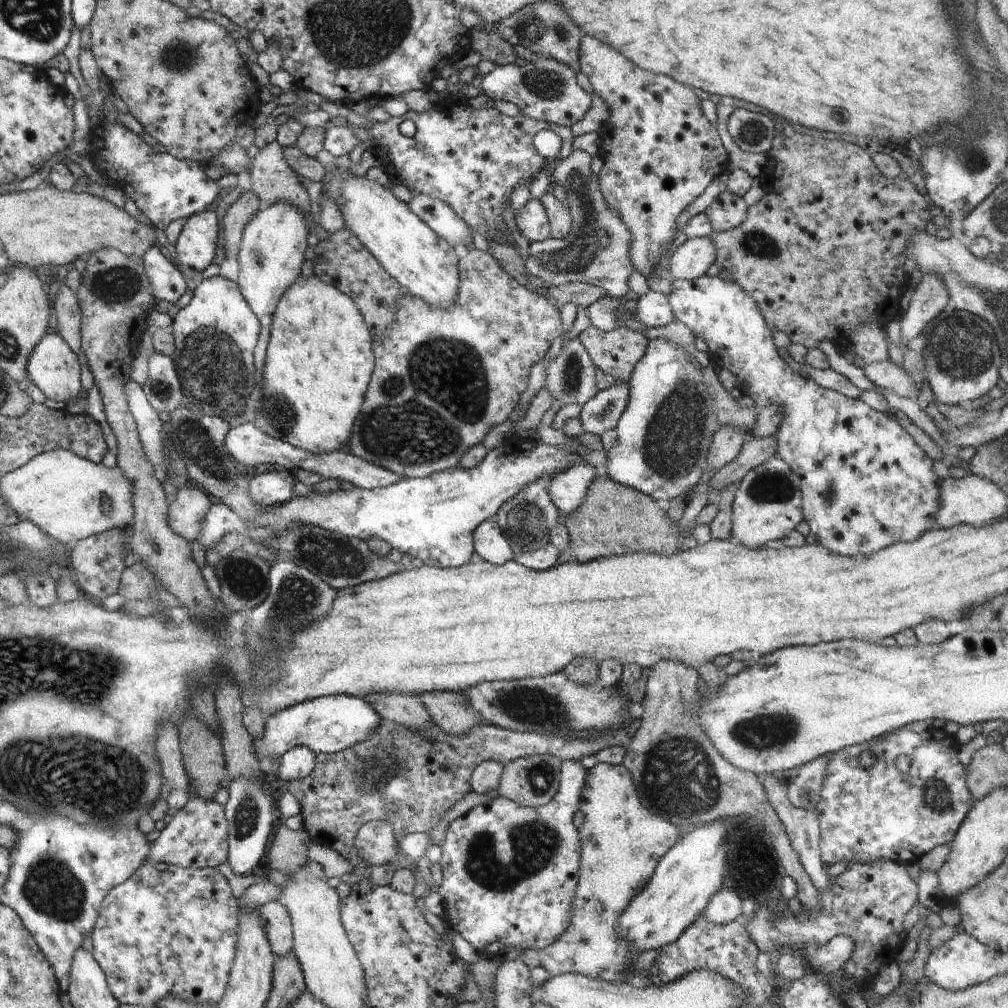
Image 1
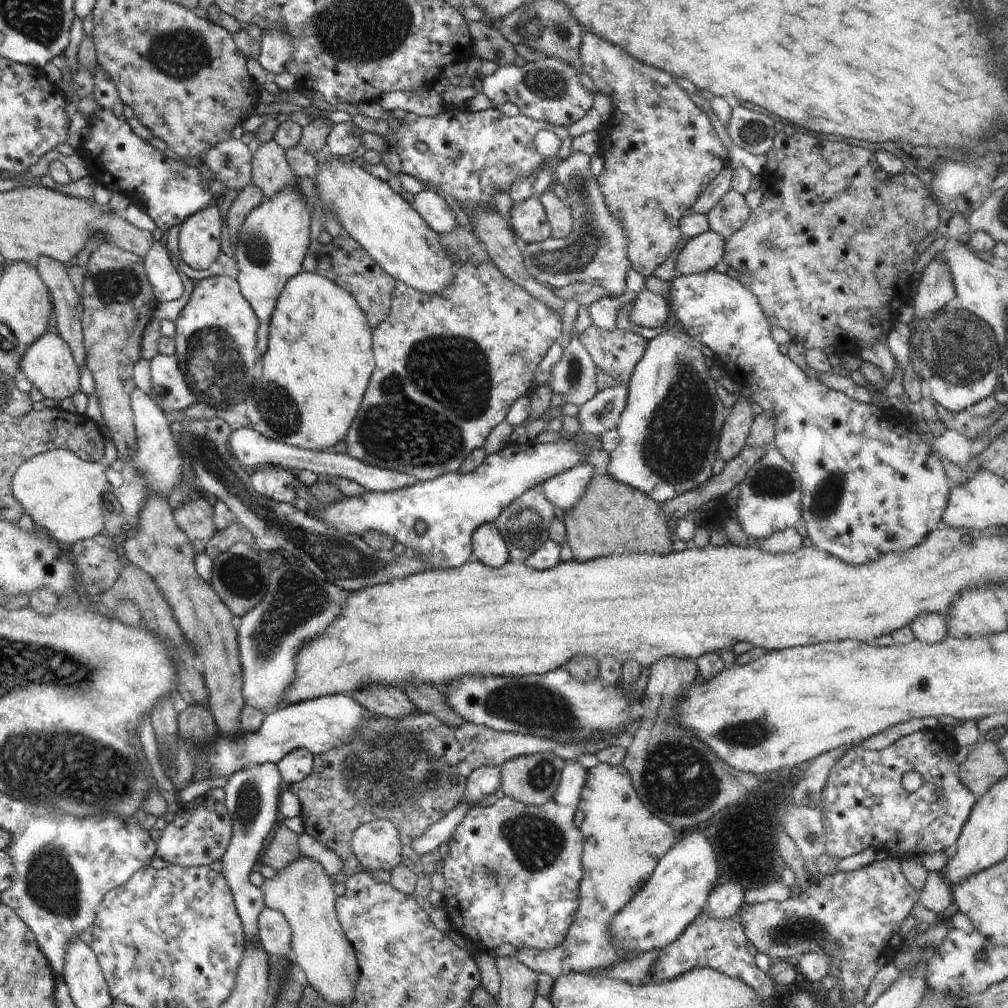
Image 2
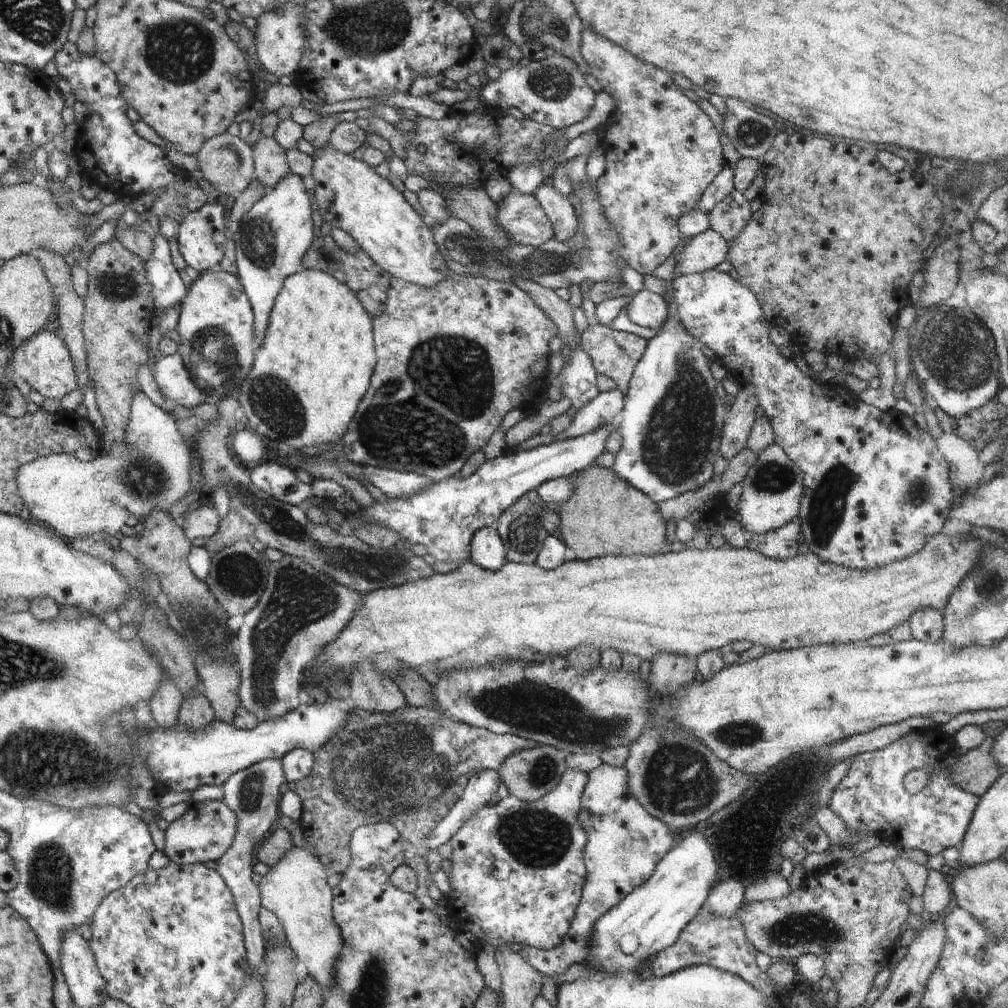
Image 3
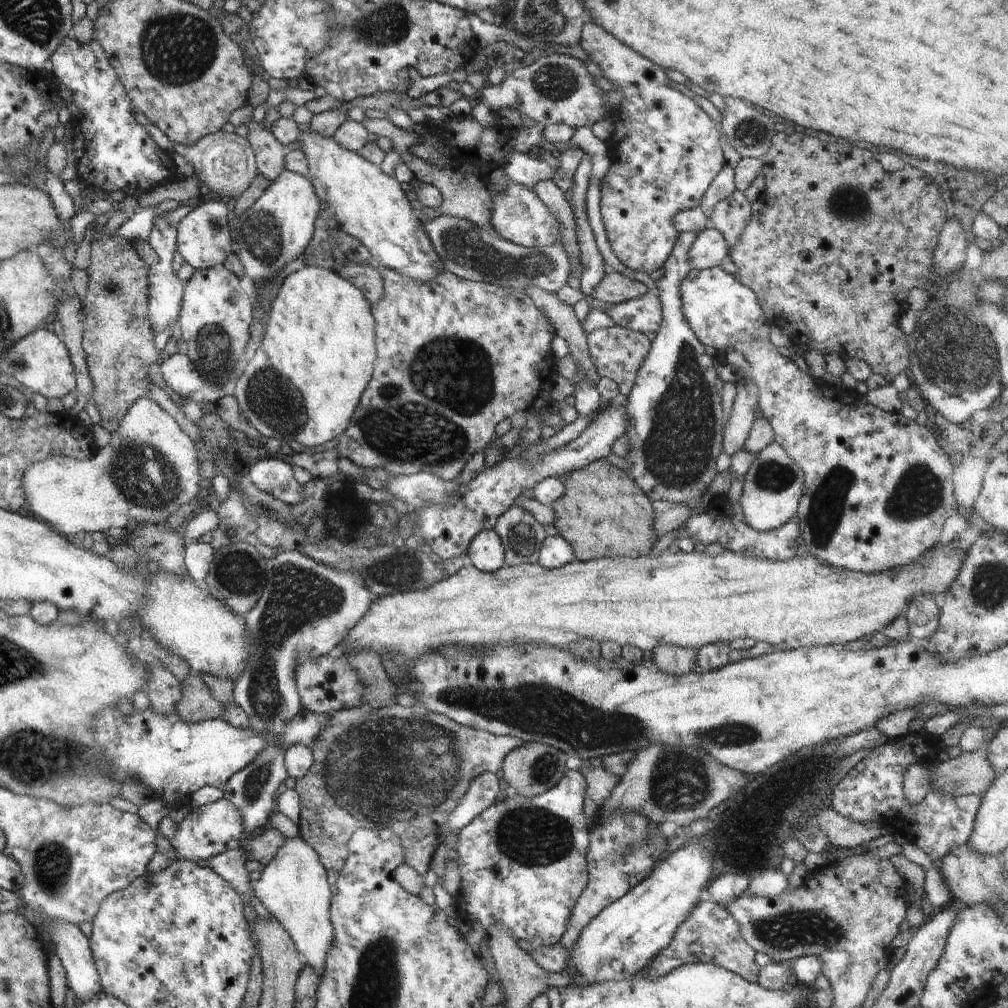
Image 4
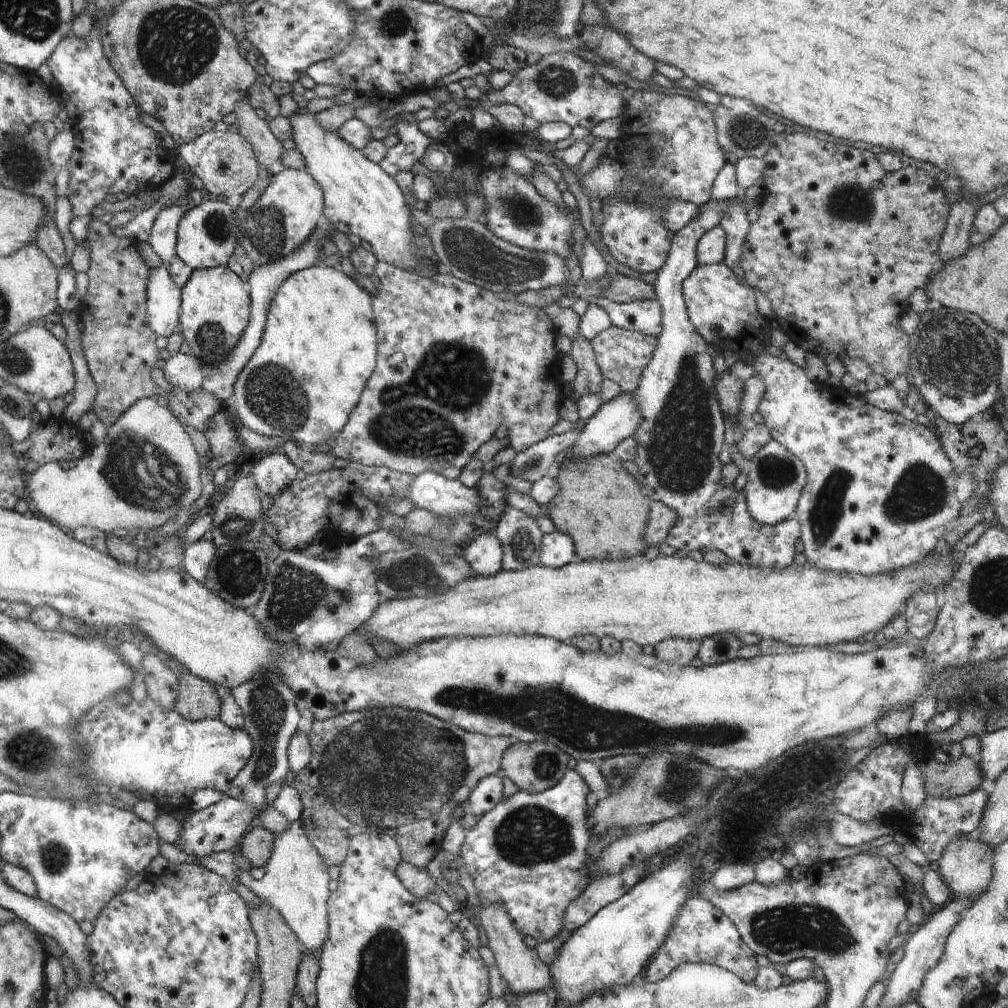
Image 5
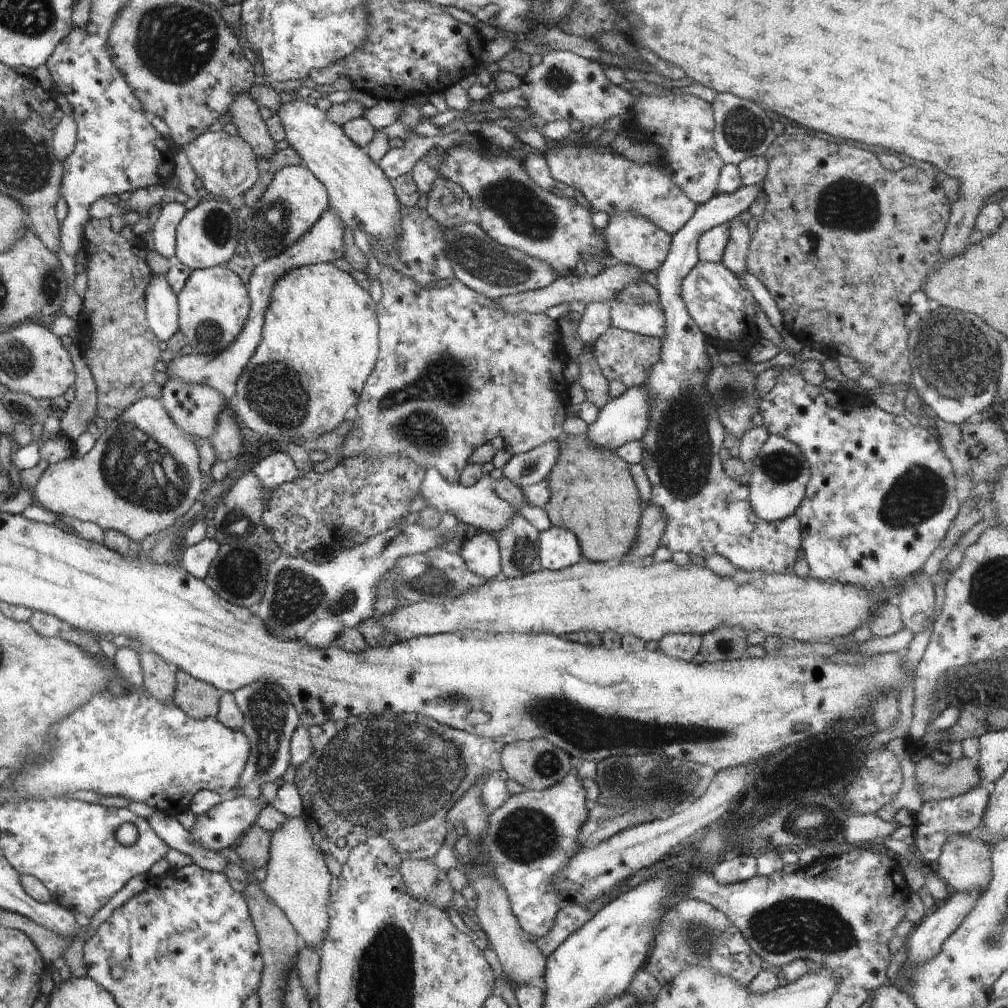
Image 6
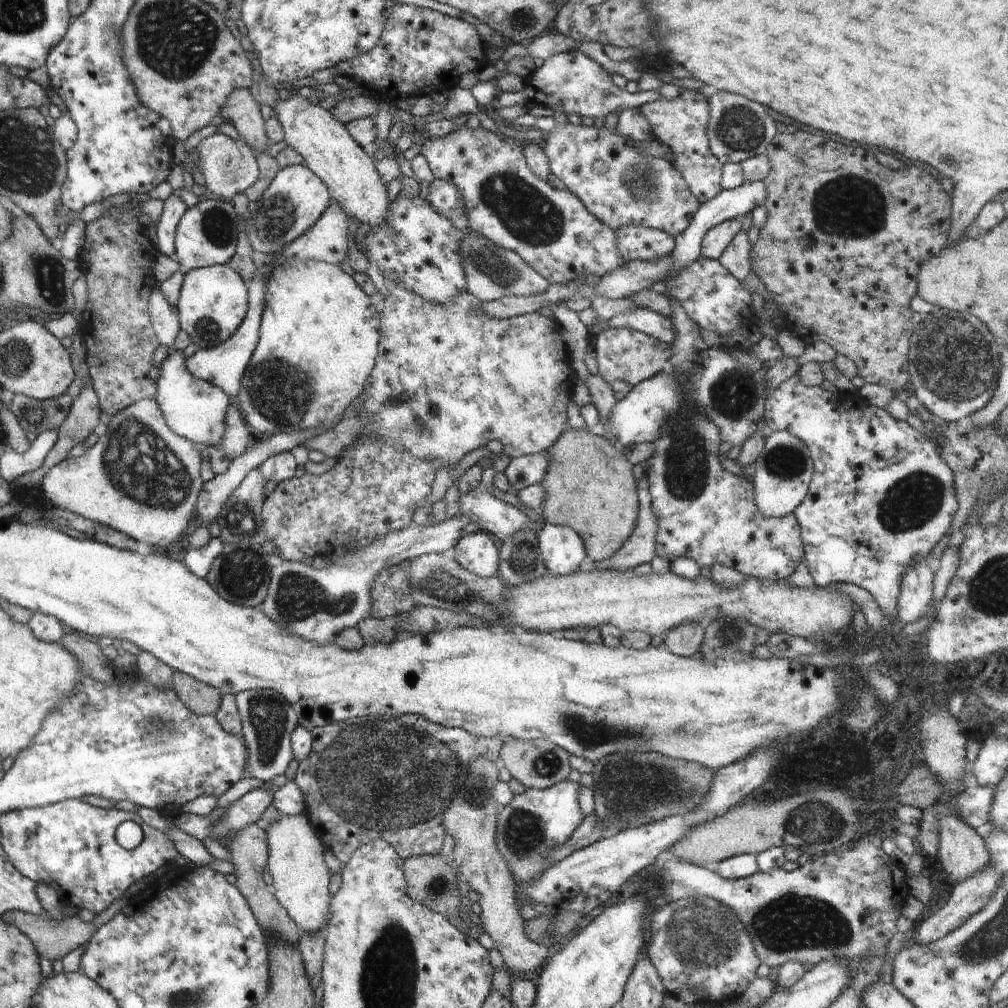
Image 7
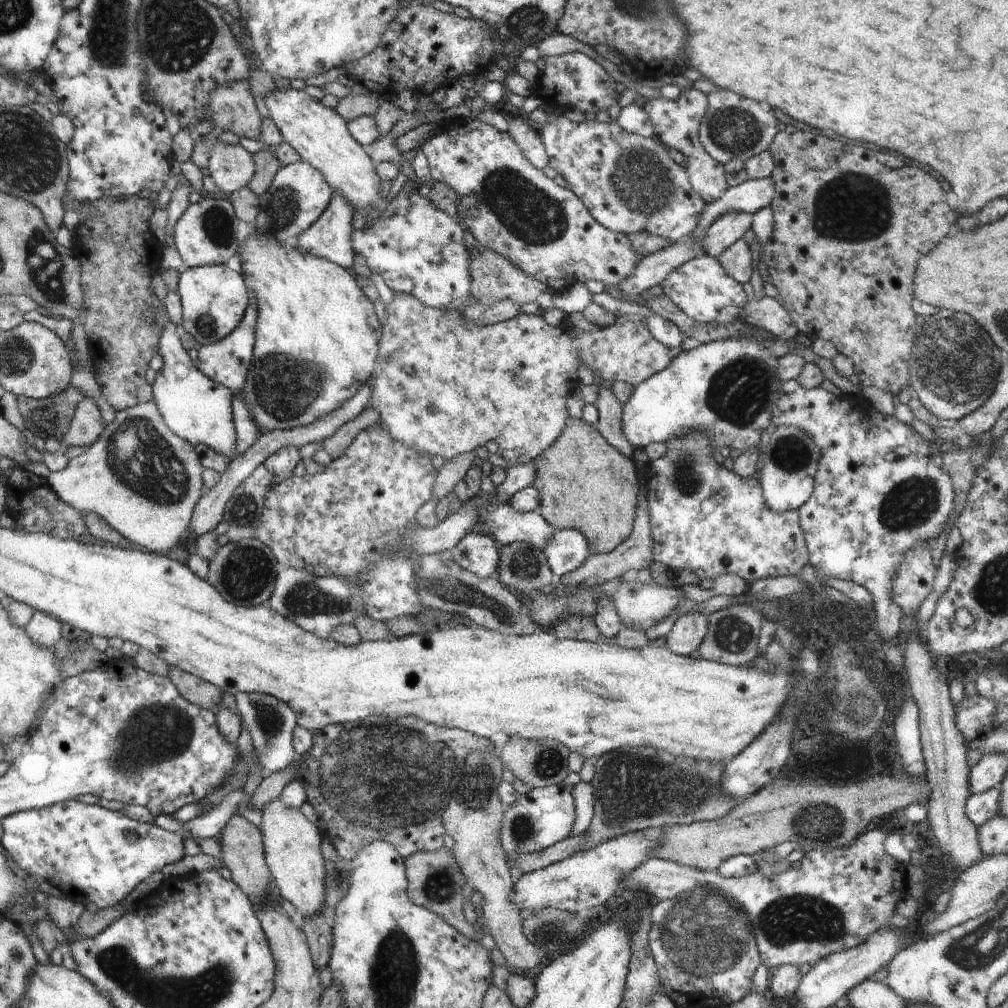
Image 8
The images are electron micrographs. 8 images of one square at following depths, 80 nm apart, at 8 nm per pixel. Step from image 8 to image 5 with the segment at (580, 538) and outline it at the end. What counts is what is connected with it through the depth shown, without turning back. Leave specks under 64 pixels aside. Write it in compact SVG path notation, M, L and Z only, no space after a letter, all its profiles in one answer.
M555 529L542 537L539 564L543 567L557 569L577 559L575 542L568 533Z

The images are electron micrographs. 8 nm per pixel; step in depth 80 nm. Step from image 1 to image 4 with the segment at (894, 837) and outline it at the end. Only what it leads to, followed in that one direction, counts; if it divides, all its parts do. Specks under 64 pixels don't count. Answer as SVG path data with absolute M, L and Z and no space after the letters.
M906 734L888 739L871 749L844 778L841 777L840 783L831 790L834 797L831 806L857 823L876 823L894 835L900 834L906 841L920 847L934 863L940 862L954 847L960 847L969 840L983 797L979 794L956 796L930 790L920 804L907 802L903 791L906 769L918 762L936 760L944 747L941 736L930 734Z

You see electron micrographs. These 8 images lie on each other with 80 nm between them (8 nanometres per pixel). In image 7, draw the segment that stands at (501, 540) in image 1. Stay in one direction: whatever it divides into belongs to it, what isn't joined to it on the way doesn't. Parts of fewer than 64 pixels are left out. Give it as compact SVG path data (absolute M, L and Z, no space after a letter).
M484 530L462 537L455 546L455 559L476 576L493 577L499 574L499 550L493 536Z

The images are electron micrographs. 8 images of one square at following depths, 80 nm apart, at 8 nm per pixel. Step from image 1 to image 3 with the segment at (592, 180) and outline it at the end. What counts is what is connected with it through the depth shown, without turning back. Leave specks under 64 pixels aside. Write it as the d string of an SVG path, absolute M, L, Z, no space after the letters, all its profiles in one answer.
M584 155L574 157L568 162L567 173L573 192L582 201L582 214L578 217L577 231L570 241L562 243L554 238L537 247L510 242L505 249L494 250L493 244L488 239L478 236L468 223L451 216L430 227L434 242L450 272L486 277L495 281L506 280L508 273L509 277L528 279L552 290L568 288L572 284L580 286L584 281L587 283L610 281L622 285L620 268L627 263L619 255L619 236L604 214L596 186L590 184L594 182L586 173L587 157Z

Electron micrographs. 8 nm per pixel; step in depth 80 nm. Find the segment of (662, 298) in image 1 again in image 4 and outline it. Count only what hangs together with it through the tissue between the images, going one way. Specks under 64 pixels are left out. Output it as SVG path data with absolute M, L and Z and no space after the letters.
M648 292L645 295L626 302L617 302L608 304L593 296L586 295L592 306L601 311L606 311L607 315L619 327L627 329L656 334L662 322L661 302L658 296Z

